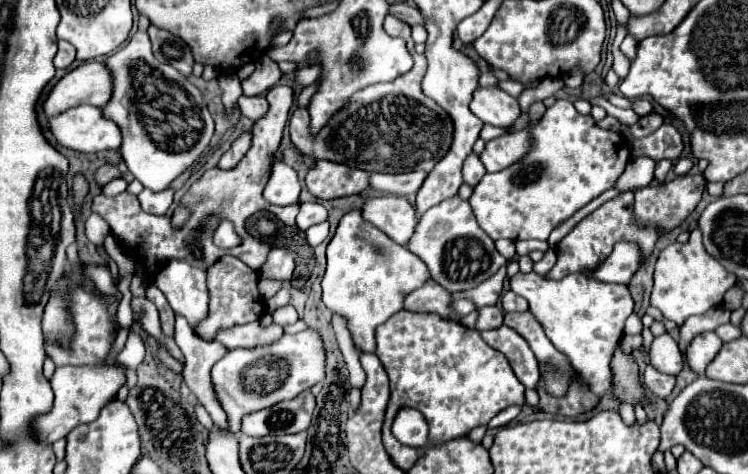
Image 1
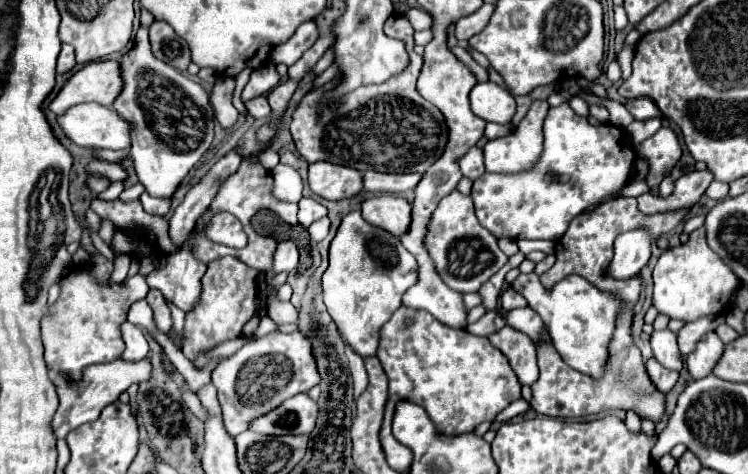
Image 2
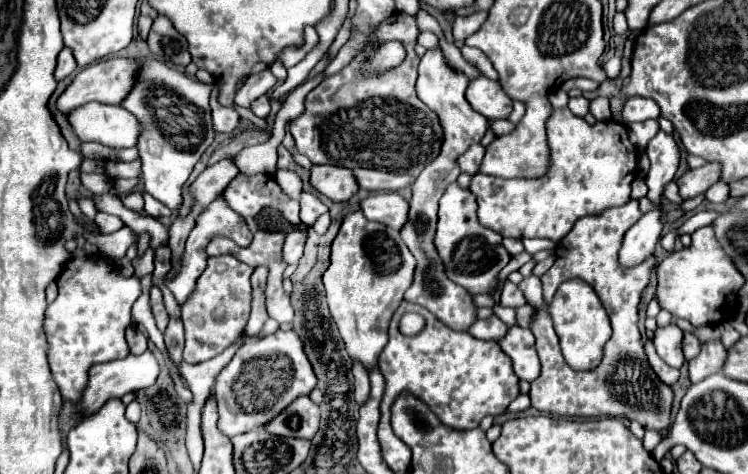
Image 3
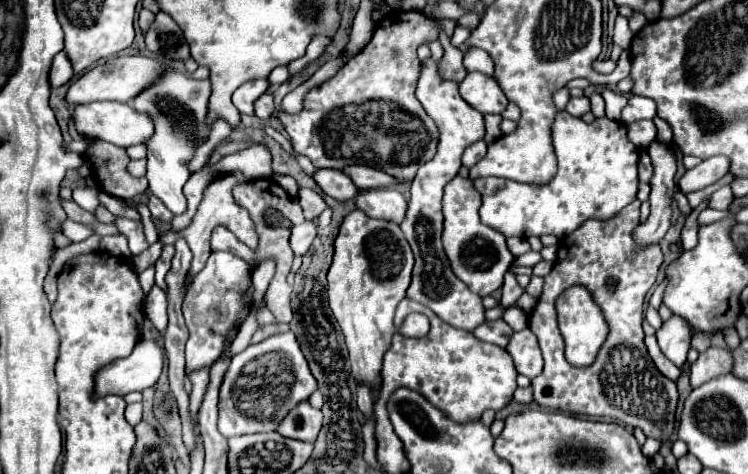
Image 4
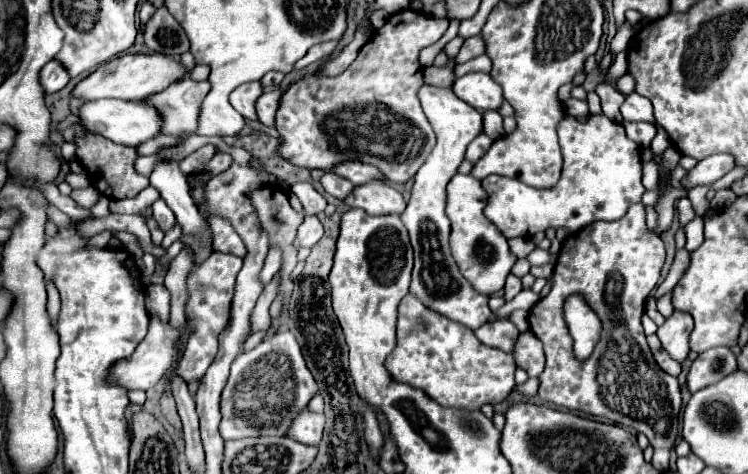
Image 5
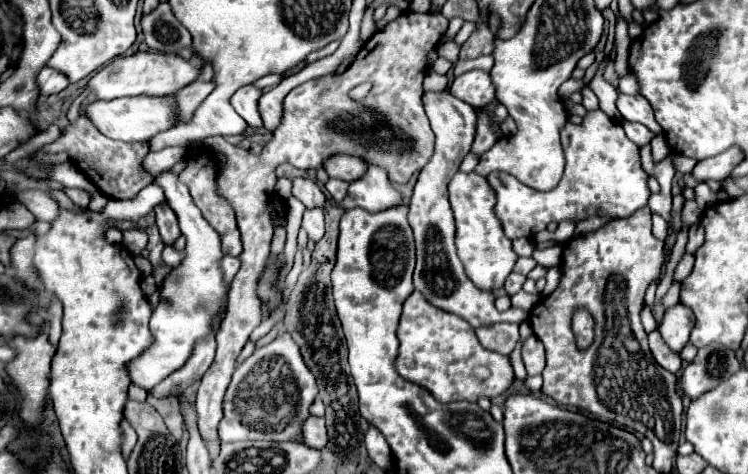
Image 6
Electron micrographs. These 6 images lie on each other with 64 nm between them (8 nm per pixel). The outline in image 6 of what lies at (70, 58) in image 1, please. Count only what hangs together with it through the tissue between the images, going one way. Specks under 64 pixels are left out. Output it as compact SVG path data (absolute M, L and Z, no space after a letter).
M44 66L42 72L38 74L38 86L40 86L40 94L56 94L68 86L68 78L62 72Z

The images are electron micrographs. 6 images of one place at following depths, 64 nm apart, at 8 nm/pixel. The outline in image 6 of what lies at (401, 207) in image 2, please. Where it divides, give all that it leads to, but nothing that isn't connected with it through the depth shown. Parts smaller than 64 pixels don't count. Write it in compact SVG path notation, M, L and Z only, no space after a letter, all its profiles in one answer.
M378 166L368 168L368 174L358 182L352 182L348 188L346 198L338 204L340 208L364 208L368 212L382 212L390 206L400 206L402 196L388 180L386 172Z

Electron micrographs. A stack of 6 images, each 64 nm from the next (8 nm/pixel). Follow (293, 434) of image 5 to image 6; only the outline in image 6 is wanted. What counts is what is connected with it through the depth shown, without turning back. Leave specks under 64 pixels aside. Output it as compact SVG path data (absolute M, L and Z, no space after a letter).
M308 416L306 422L302 422L302 442L310 448L322 448L326 442L328 442L328 436L326 436L326 424L324 424L324 418L318 418L318 416Z

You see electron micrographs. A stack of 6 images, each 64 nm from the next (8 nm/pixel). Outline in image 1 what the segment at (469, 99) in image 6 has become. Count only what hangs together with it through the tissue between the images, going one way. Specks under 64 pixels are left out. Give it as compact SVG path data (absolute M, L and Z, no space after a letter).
M478 88L470 102L470 110L484 124L498 128L510 128L520 116L518 100L500 88Z

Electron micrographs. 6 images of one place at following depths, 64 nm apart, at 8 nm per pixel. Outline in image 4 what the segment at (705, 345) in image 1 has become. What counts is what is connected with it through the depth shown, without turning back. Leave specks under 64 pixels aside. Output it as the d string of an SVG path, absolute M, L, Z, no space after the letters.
M710 346L708 350L700 352L700 356L694 364L690 364L690 384L692 384L692 388L696 388L696 386L720 376L720 374L728 374L730 366L732 366L730 350Z

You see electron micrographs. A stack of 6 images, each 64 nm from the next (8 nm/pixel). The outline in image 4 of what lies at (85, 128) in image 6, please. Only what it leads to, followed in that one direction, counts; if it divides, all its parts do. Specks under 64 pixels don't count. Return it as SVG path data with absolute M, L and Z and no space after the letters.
M92 142L90 150L86 152L86 158L92 164L92 174L98 182L98 186L122 199L138 197L148 188L146 177L130 176L126 172L128 156L124 148L116 148L114 144L106 142Z

